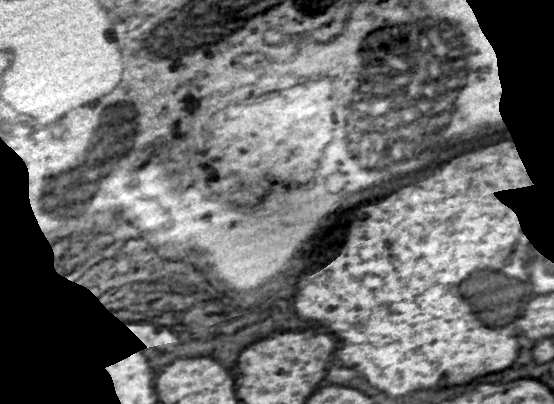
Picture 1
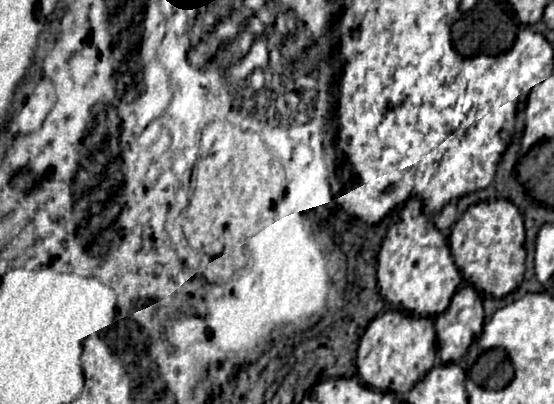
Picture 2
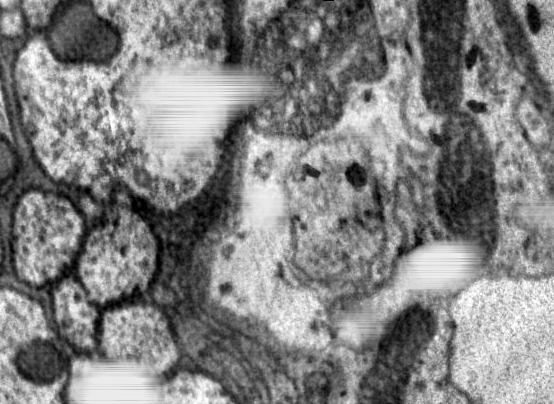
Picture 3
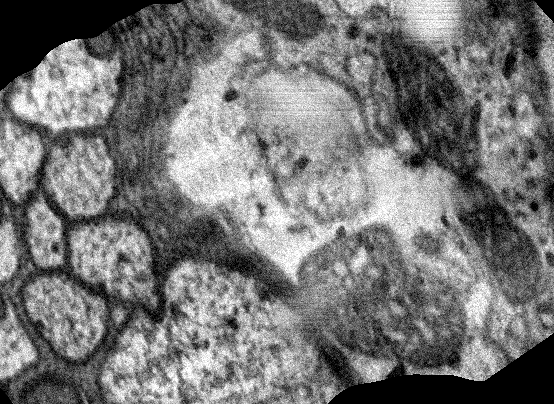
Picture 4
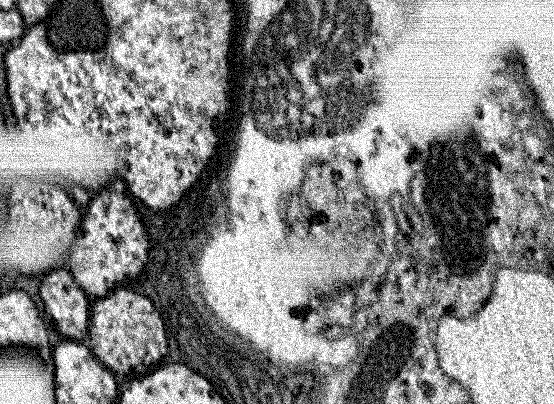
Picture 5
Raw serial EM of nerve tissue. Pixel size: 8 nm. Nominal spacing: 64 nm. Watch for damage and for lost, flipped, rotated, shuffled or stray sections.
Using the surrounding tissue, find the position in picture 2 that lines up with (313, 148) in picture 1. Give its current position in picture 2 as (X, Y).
(261, 156)

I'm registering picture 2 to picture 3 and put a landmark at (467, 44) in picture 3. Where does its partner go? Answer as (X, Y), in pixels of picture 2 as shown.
(102, 37)

